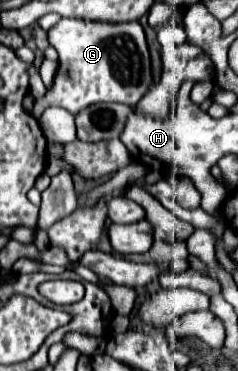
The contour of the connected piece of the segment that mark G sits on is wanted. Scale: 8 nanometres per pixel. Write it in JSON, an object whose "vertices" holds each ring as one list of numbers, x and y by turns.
{"vertices":[[62,18,54,28,48,30,48,44,56,48,60,66,54,84,42,98,34,100,34,118,40,118,48,106,66,108,72,114,96,102,120,102,134,108,152,86,152,74,148,68,150,54,140,54,148,52,148,46,144,30,138,22,104,24]]}

